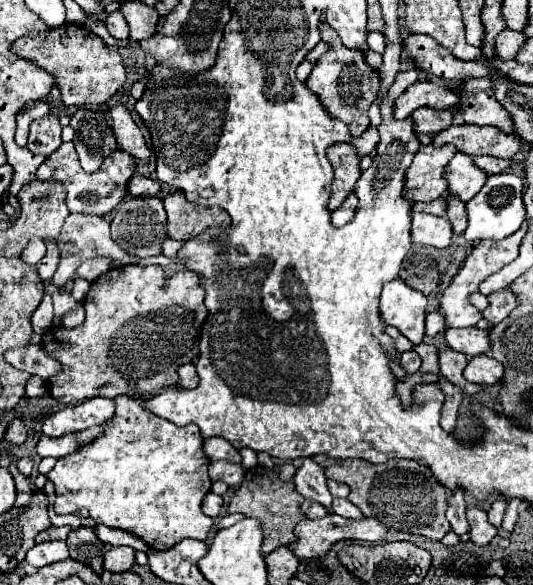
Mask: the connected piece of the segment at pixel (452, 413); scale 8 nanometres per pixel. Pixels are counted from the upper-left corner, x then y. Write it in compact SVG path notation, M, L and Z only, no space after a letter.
M442 380L440 384L442 384L442 392L444 392L444 396L446 396L444 406L442 406L440 426L442 426L446 432L452 434L454 428L456 428L456 418L458 418L458 408L460 408L460 402L462 402L462 394L460 394L460 390L458 390L454 384L450 384L450 382L446 382L446 380Z

